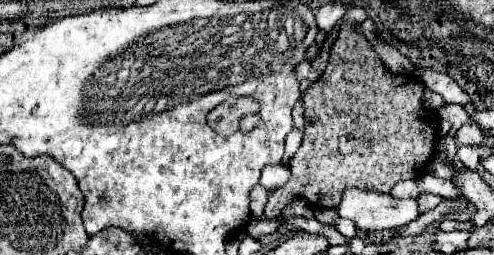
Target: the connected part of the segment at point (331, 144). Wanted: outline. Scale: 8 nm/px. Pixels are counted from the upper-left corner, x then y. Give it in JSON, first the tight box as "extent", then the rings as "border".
{"extent":[265,23,439,219],"border":[[[343,23],[331,47],[329,63],[323,75],[303,93],[307,119],[303,141],[289,161],[289,181],[279,189],[269,191],[265,217],[277,219],[281,215],[279,207],[285,207],[293,199],[305,199],[309,205],[325,209],[335,207],[339,203],[339,193],[343,193],[343,189],[347,187],[389,193],[395,183],[405,179],[417,179],[435,153],[439,125],[437,115],[423,107],[423,89],[423,83],[413,77],[387,71],[369,41],[365,41],[365,37],[355,31],[353,23]]]}

